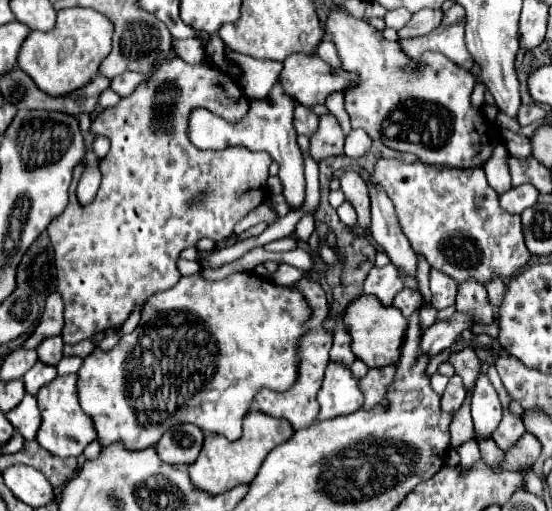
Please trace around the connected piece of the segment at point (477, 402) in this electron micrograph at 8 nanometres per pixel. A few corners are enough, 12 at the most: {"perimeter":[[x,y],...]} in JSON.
{"perimeter":[[485,373],[479,375],[471,415],[475,431],[491,437],[503,407]]}

